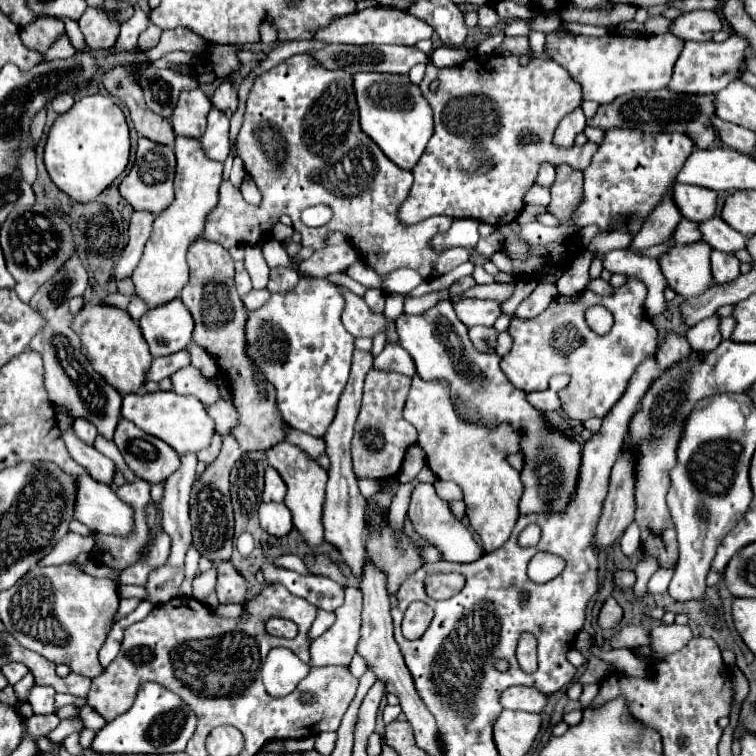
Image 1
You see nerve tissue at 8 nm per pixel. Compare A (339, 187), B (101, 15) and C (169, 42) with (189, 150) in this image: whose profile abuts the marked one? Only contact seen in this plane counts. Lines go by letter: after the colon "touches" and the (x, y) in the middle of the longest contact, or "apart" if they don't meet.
A: touches (213, 209)
B: apart
C: apart

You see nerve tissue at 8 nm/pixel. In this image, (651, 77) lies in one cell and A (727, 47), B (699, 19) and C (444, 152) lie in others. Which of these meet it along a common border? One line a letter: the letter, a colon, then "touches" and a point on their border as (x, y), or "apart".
A: touches (675, 64)
B: touches (676, 36)
C: touches (570, 75)

